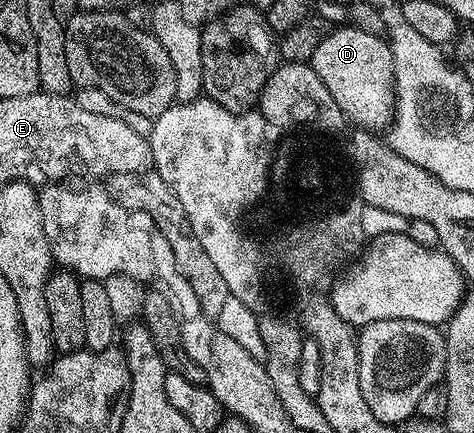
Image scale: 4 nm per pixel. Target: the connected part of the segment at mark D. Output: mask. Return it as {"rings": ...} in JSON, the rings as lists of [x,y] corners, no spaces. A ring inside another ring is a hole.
{"rings":[[[335,27],[328,32],[326,37],[317,43],[317,51],[313,51],[310,65],[321,75],[321,83],[329,87],[329,95],[337,103],[348,122],[368,130],[378,130],[378,125],[386,126],[392,120],[395,105],[395,89],[391,75],[391,47],[379,33],[370,33],[350,27]]]}

